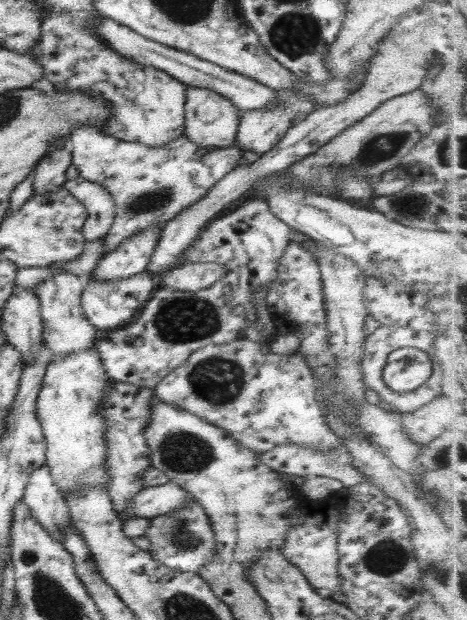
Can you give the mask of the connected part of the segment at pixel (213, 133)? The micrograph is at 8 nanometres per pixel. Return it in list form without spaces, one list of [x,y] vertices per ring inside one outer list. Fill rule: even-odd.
[[[186,86],[184,134],[201,149],[223,149],[236,141],[241,110],[232,101],[210,89]]]

